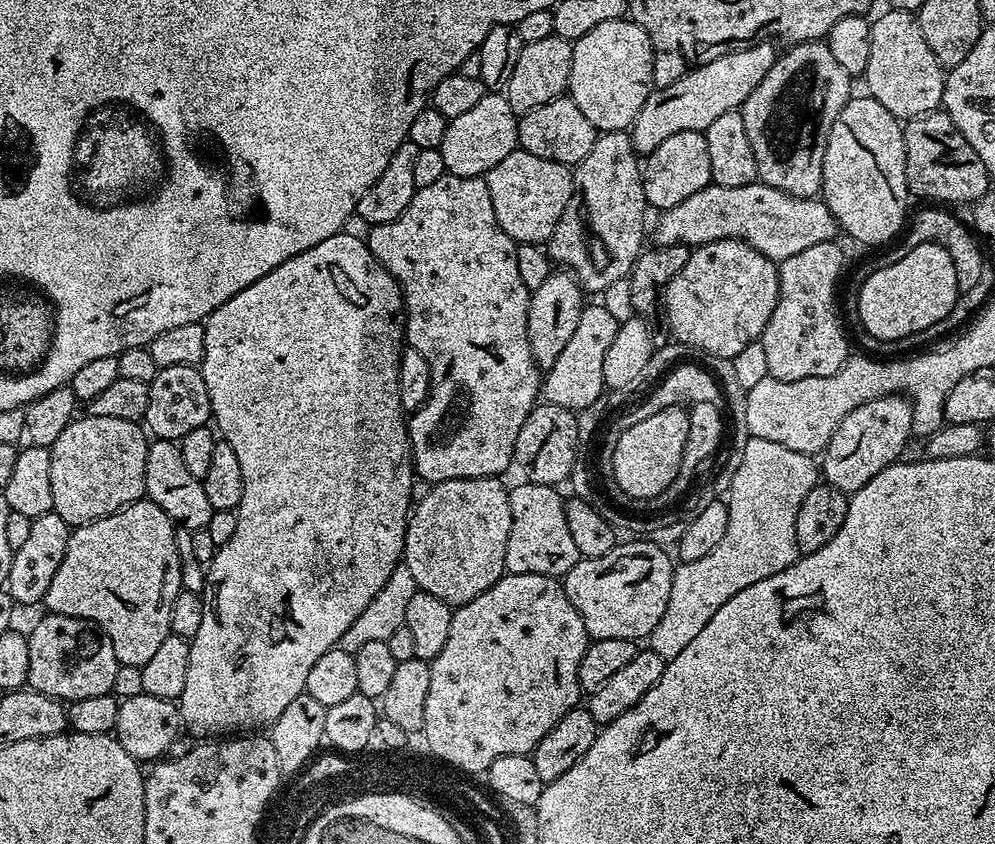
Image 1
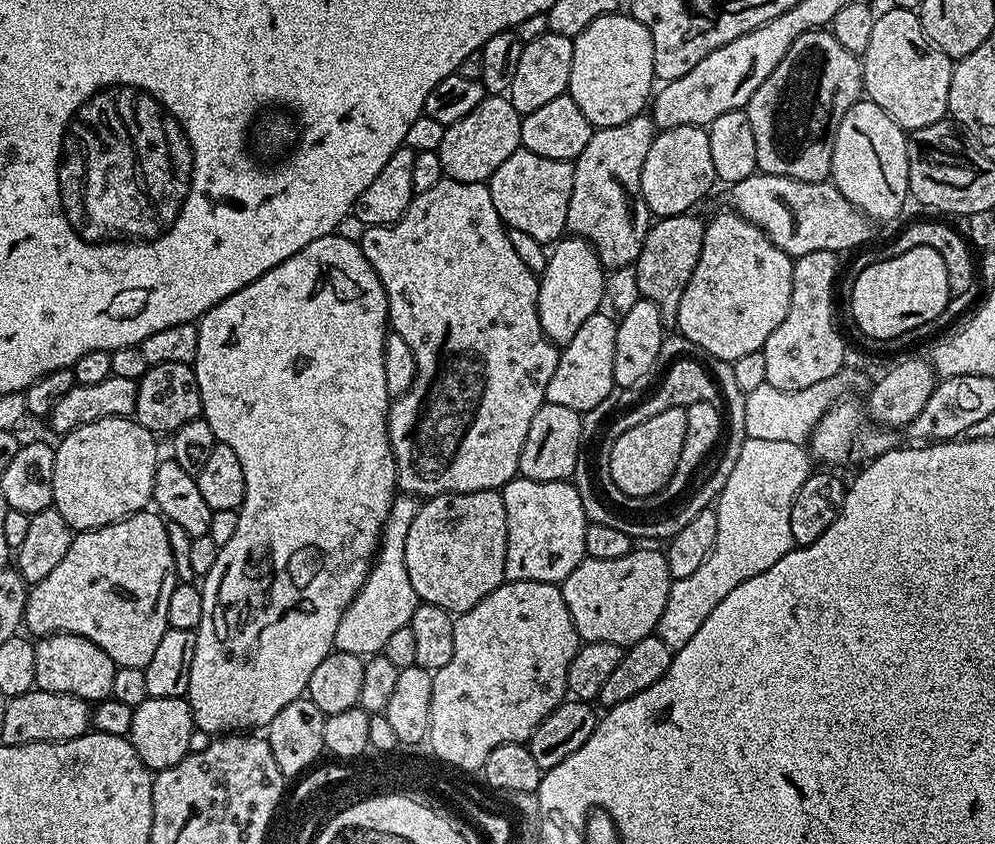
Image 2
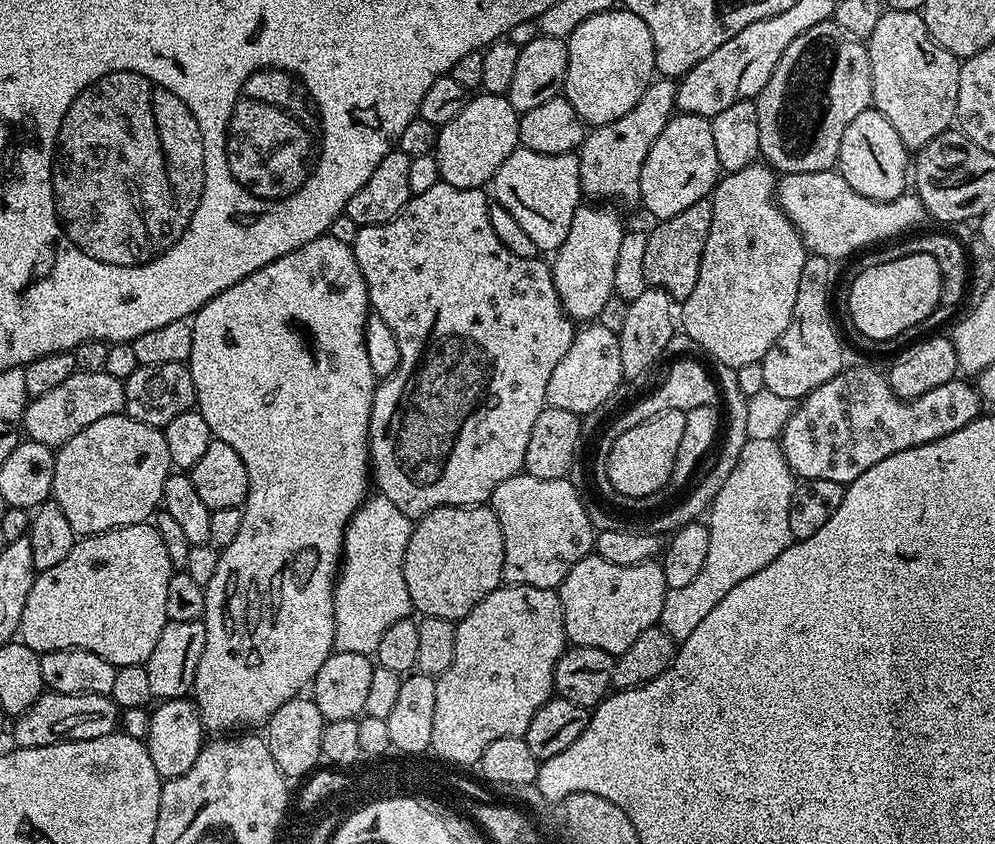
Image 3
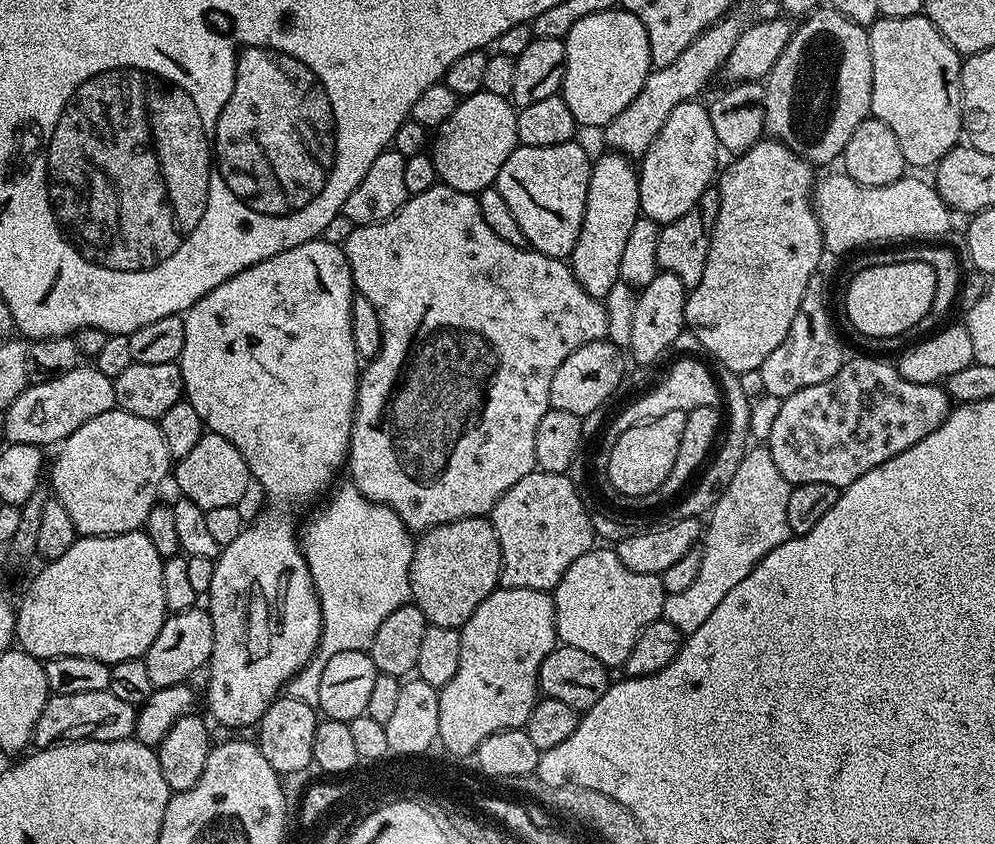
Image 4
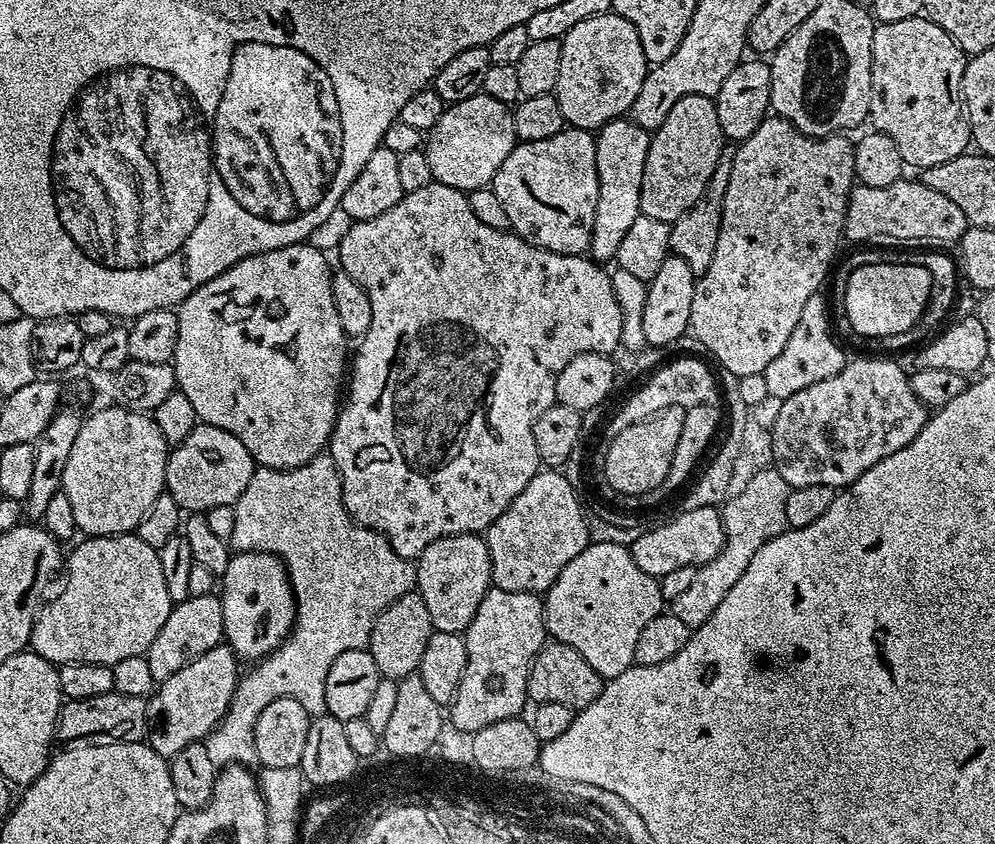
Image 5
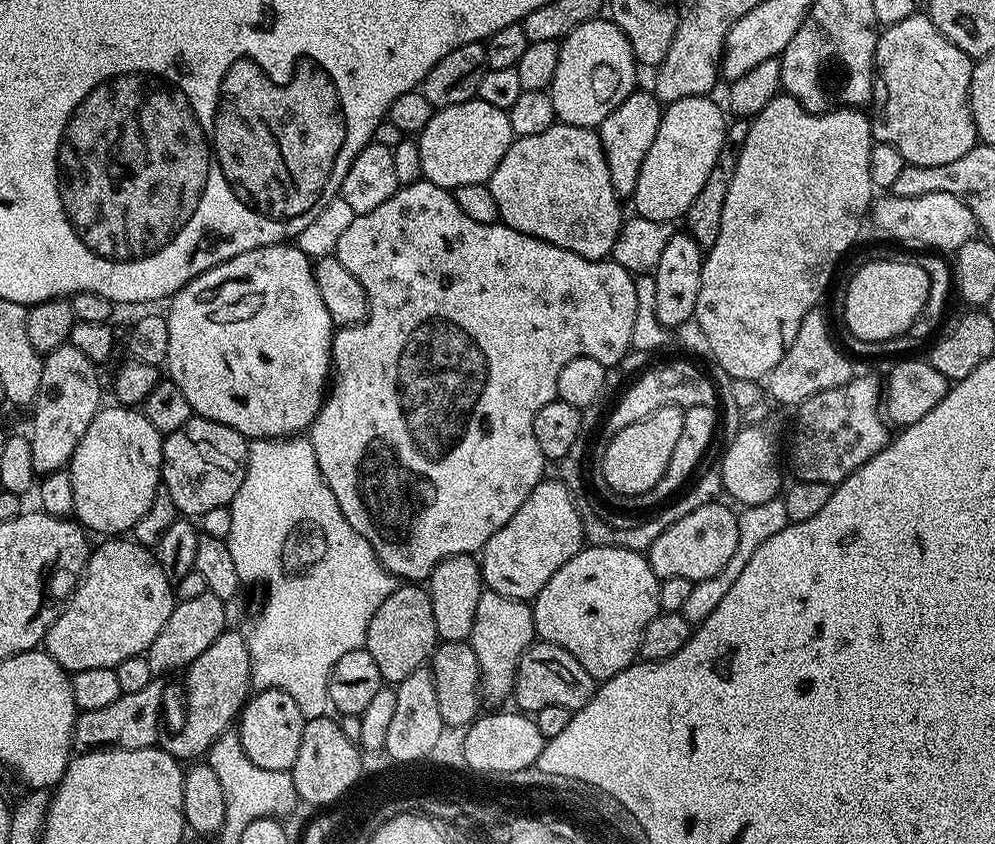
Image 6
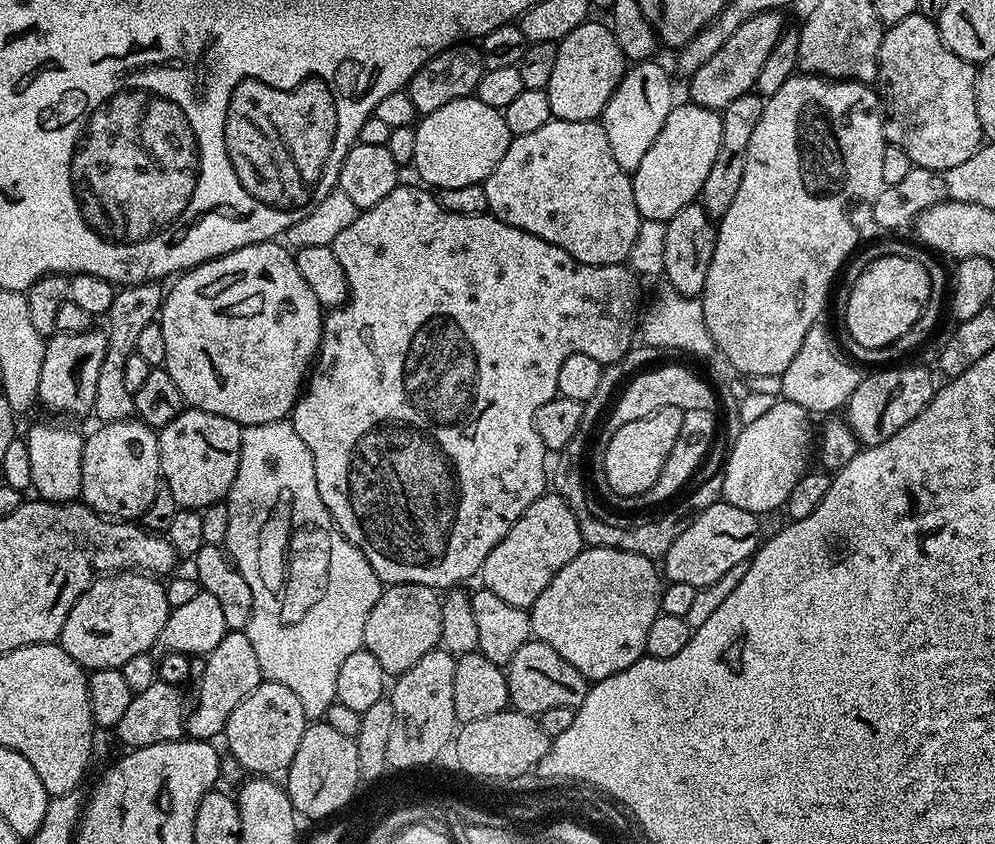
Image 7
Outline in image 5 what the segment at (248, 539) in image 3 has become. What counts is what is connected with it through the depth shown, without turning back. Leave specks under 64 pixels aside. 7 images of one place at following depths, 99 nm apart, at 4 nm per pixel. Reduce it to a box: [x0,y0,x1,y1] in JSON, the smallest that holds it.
[170,242,350,661]

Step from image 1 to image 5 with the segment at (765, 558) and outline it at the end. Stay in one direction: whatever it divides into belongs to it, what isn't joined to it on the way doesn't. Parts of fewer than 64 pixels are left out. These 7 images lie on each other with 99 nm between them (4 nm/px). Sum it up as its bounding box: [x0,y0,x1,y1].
[670,466,790,630]

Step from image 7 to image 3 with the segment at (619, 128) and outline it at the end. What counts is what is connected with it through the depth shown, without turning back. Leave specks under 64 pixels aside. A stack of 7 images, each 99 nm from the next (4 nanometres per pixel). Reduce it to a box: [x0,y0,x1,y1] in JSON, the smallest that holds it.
[550,202,626,322]

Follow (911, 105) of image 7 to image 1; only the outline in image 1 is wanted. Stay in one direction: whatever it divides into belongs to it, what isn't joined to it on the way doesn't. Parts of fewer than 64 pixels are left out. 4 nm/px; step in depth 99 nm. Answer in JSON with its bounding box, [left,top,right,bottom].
[862,10,946,122]

